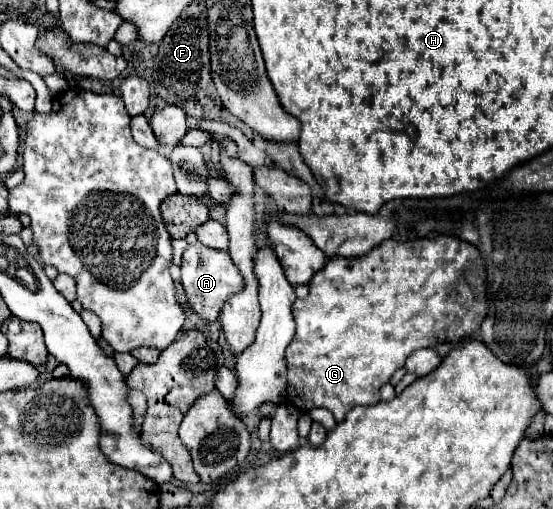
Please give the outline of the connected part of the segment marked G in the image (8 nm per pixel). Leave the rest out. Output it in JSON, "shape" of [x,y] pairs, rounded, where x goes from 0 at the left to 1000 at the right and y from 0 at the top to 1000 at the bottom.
{"shape":[[[816,462],[736,477],[703,470],[653,505],[599,505],[591,521],[566,540],[559,580],[537,587],[526,611],[537,654],[519,682],[515,788],[541,807],[588,800],[613,831],[642,796],[685,792],[689,756],[732,717],[747,690],[805,670],[834,674],[863,654],[881,615],[873,505],[863,485]]]}

